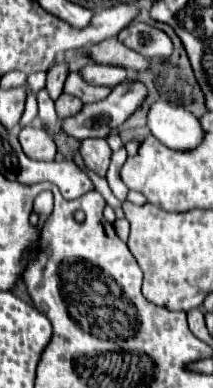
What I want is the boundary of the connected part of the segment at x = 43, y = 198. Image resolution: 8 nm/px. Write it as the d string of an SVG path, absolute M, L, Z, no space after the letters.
M40 193L34 200L33 209L39 215L39 221L36 227L41 231L45 221L53 211L54 197L52 193Z

